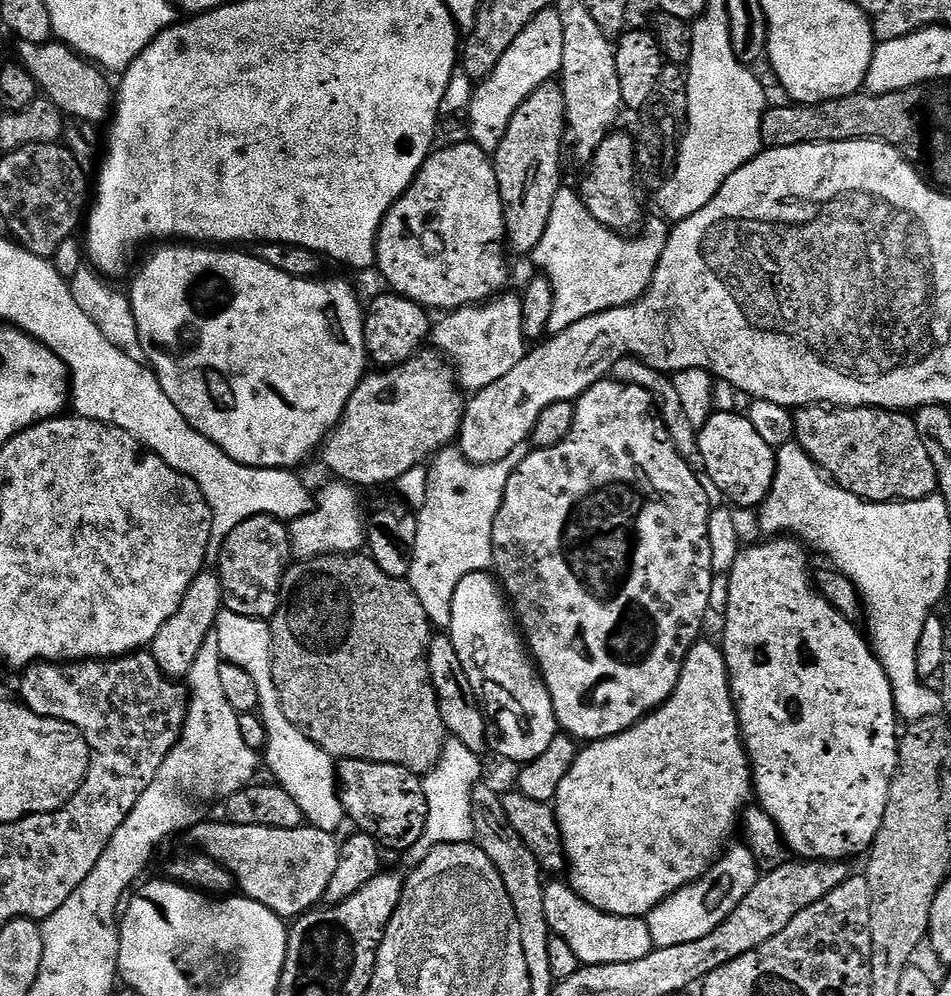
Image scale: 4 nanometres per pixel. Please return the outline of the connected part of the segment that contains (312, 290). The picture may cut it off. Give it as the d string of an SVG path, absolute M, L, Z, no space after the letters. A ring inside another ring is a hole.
M168 242L160 248L140 269L132 280L130 291L134 319L138 326L139 341L146 352L147 365L156 373L162 390L166 390L166 398L178 406L178 410L210 442L217 444L234 462L251 468L287 468L299 469L299 464L319 449L328 439L328 433L335 428L344 416L350 394L360 384L369 367L366 338L364 337L365 309L360 308L360 300L356 292L344 280L320 280L309 278L303 280L290 274L282 274L282 270L274 270L274 266L266 266L254 254L244 250L225 250L220 246L197 246L192 242Z

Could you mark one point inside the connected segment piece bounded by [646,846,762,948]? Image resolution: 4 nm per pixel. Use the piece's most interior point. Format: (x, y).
(696, 910)

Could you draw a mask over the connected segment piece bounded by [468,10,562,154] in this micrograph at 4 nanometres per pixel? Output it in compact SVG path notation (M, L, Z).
M555 10L540 13L528 26L526 40L532 43L532 80L516 80L512 84L512 96L476 96L468 104L468 132L471 143L476 144L483 152L492 154L498 146L502 146L502 138L506 138L506 129L510 126L510 118L514 118L514 110L534 94L543 84L549 83L559 73L562 66L562 22Z

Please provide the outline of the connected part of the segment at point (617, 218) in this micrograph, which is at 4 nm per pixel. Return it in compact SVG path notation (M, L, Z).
M620 131L609 132L602 146L598 146L598 150L587 165L588 177L578 184L578 191L586 210L590 210L590 214L594 214L594 218L598 218L602 226L611 228L613 232L628 234L633 231L631 228L636 223L639 225L645 219L645 216L644 208L640 205L640 192L636 189L636 180L638 184L636 141L629 133L627 136Z

